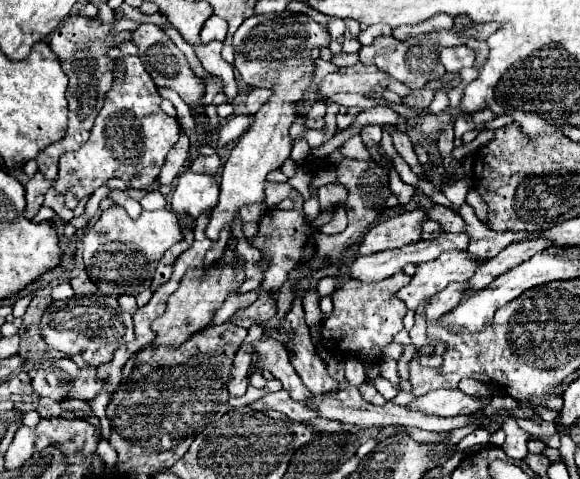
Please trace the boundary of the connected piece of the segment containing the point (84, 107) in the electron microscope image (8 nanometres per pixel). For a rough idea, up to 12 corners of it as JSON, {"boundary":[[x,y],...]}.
{"boundary":[[68,16],[50,48],[76,104],[66,136],[36,158],[58,178],[58,158],[88,140],[110,90],[110,46],[130,40],[112,24]]}

